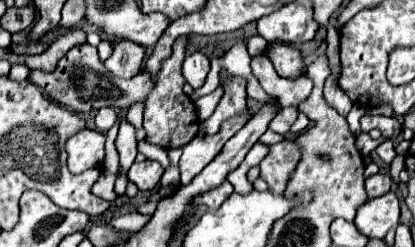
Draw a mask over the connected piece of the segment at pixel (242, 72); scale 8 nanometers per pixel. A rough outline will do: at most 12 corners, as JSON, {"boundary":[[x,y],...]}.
{"boundary":[[240,39],[222,59],[210,59],[210,73],[226,69],[250,79],[248,39]]}

